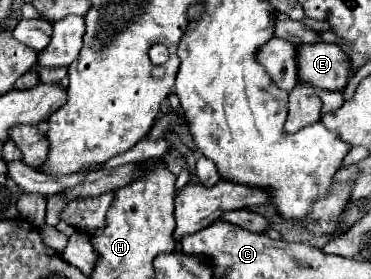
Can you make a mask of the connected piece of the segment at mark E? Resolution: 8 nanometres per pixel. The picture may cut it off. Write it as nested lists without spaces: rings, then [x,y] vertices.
[[[298,44],[298,78],[320,90],[344,90],[348,84],[346,54],[334,44]]]

